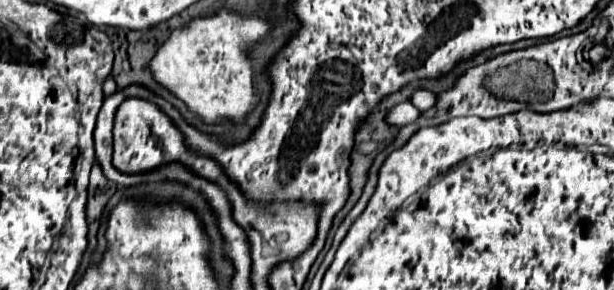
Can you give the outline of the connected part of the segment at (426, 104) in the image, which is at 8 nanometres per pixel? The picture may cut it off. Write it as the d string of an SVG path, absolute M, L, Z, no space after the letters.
M420 88L412 96L412 104L420 111L426 111L431 108L431 105L436 103L436 95L432 92Z

